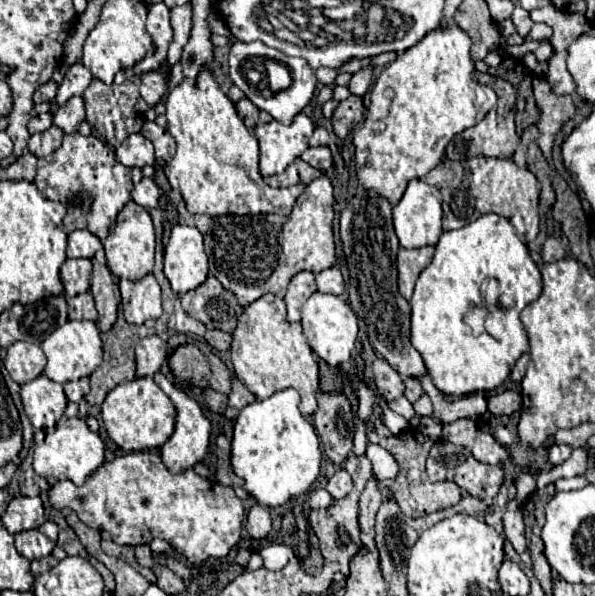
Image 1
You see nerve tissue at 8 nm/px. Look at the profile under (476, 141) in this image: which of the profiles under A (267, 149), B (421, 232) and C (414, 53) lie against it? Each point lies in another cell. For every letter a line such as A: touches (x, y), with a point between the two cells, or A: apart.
A: apart
B: apart
C: touches (476, 123)

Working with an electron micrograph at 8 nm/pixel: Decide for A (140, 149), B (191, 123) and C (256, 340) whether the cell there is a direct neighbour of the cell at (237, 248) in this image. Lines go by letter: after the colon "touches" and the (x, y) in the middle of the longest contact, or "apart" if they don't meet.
A: apart
B: touches (265, 213)
C: touches (284, 302)

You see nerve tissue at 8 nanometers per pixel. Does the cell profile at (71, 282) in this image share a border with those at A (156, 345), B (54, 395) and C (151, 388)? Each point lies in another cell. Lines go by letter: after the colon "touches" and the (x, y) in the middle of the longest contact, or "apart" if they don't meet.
A: apart
B: apart
C: apart

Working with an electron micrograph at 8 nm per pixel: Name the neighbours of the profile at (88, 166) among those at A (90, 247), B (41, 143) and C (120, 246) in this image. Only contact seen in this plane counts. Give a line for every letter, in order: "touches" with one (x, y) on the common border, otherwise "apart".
A: touches (89, 231)
B: touches (55, 150)
C: touches (115, 220)

